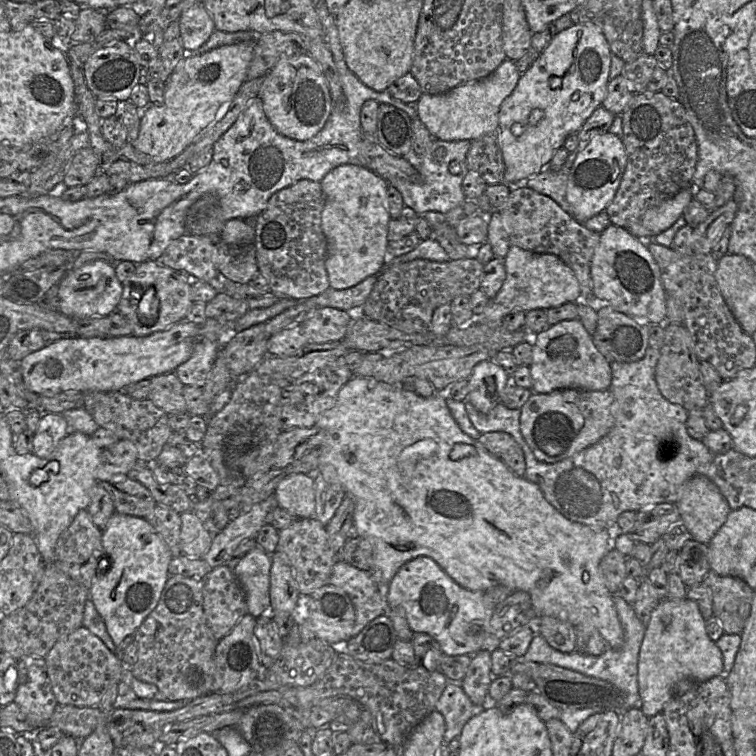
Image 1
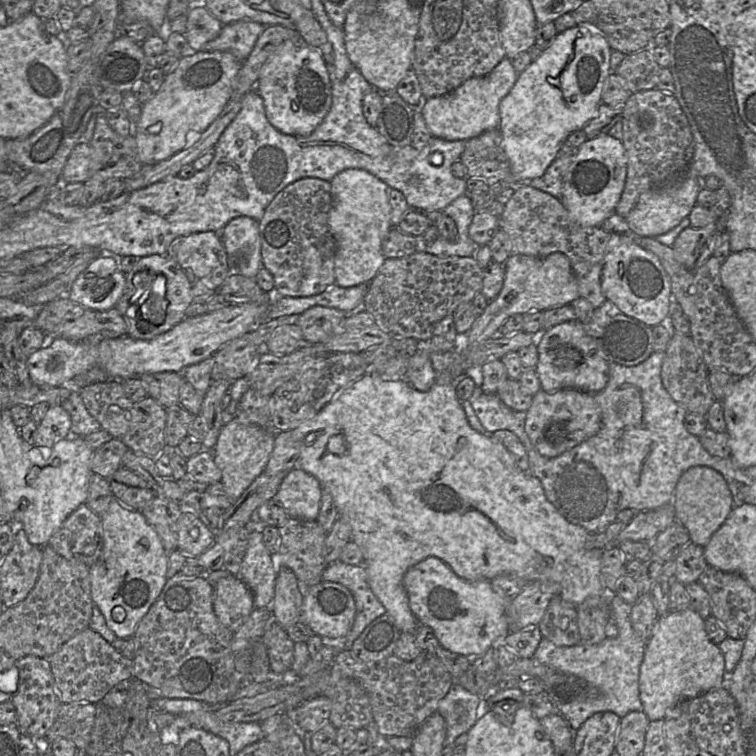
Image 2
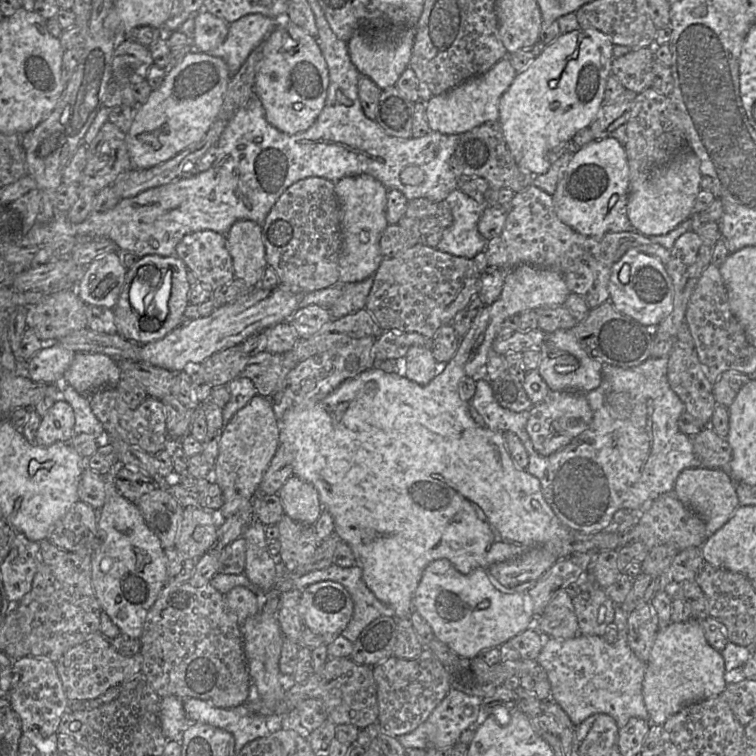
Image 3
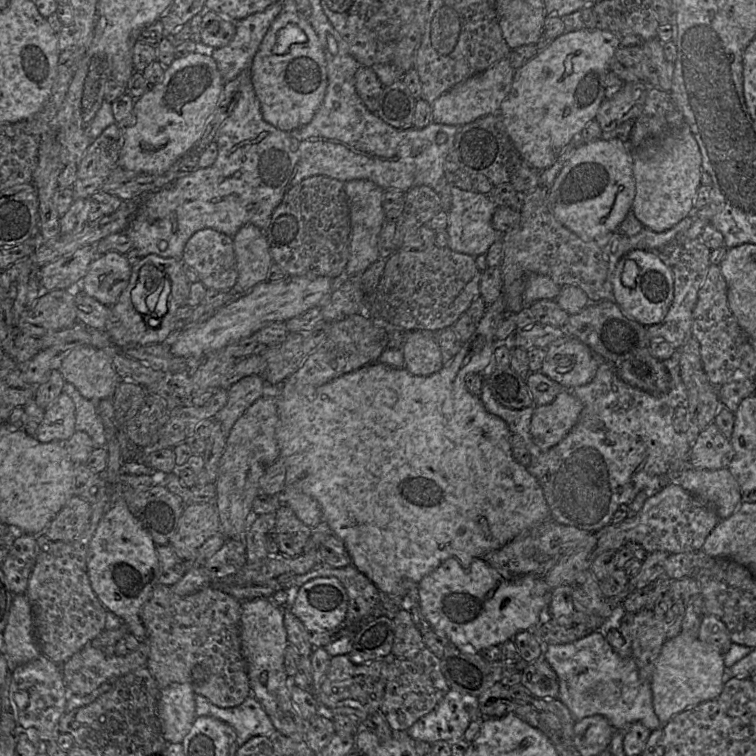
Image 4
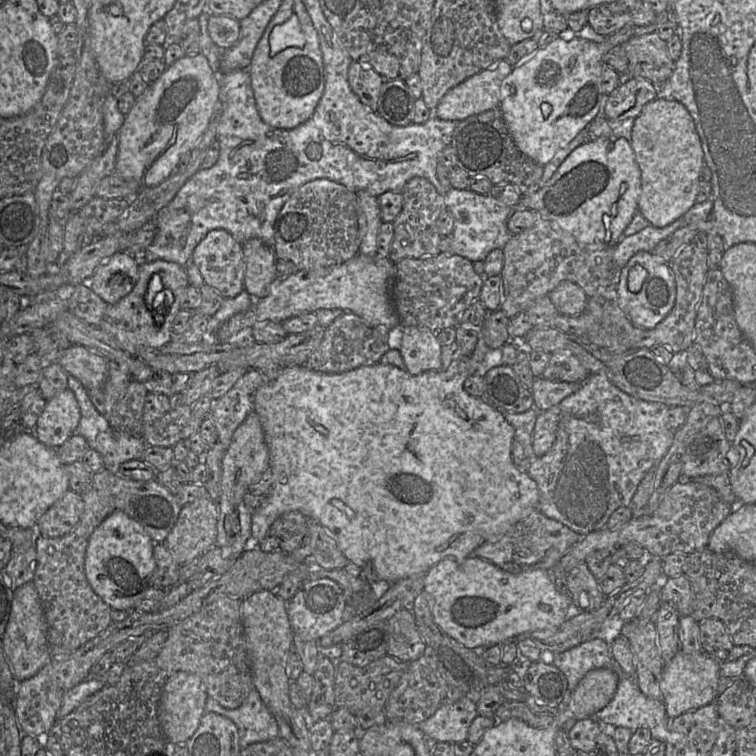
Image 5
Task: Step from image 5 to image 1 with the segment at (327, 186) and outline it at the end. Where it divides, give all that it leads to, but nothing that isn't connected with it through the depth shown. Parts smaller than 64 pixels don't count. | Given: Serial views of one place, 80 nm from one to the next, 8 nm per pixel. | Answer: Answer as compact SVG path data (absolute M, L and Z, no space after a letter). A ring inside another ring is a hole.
M302 179L274 193L265 209L255 217L255 247L259 272L269 283L270 291L279 299L303 301L330 288L325 267L327 241L321 226L324 195L320 182Z

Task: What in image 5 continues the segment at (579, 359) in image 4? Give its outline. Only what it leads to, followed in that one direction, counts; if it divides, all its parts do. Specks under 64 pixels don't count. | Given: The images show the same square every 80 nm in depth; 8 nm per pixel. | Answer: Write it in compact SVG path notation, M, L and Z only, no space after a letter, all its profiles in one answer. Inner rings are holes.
M553 352L541 377L552 382L583 383L590 374L572 353Z

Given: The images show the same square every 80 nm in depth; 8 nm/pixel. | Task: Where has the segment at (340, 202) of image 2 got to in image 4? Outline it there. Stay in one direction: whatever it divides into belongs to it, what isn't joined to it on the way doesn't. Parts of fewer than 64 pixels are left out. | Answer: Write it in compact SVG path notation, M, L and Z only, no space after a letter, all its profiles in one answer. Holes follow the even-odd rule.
M355 179L344 183L345 193L350 209L350 220L352 236L350 242L350 253L345 273L347 276L362 274L370 265L379 258L378 235L384 222L387 220L383 209L382 188L370 180Z

